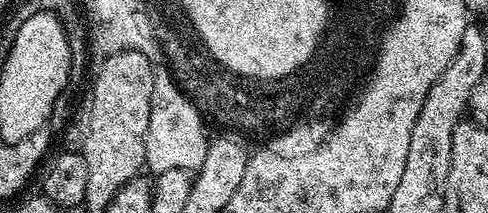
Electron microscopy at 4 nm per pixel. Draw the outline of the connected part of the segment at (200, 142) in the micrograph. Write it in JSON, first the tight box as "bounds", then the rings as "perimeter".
{"bounds":[144,70,209,175],"perimeter":[[[152,70],[153,88],[149,108],[148,130],[144,138],[144,160],[152,175],[170,170],[198,171],[203,162],[203,151],[209,141],[208,135],[195,130],[201,121],[198,108],[179,89],[171,71]]]}

